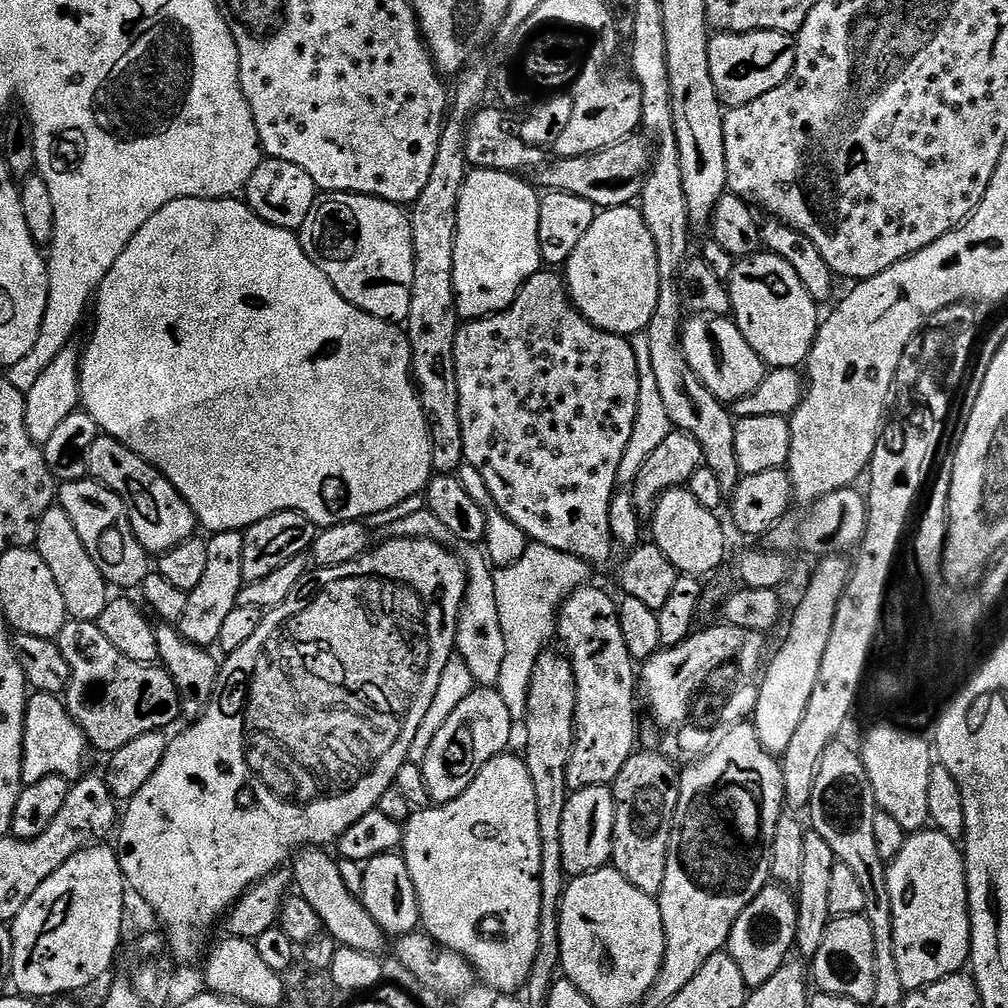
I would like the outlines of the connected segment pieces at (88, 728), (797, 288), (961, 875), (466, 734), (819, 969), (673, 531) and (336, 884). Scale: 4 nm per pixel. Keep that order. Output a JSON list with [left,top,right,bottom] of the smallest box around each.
[[58,619,182,754],[726,250,822,369],[887,830,972,993],[423,687,512,805],[810,914,876,1006],[651,487,728,578],[290,848,386,956]]

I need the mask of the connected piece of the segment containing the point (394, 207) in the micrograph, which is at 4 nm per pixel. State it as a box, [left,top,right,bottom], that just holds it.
[298,192,414,325]

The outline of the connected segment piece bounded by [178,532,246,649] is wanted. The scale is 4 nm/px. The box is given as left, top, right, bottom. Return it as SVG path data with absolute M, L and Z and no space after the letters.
M217 532L209 535L207 541L206 571L198 586L194 586L194 590L188 593L186 614L182 614L178 631L189 643L211 649L222 634L222 622L226 622L230 610L237 608L236 599L246 583L242 574L244 532Z

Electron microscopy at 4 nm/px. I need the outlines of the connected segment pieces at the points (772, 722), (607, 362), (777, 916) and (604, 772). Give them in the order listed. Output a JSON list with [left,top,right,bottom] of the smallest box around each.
[[750,554,849,758],[454,270,638,566],[726,882,798,989],[558,586,638,792]]

